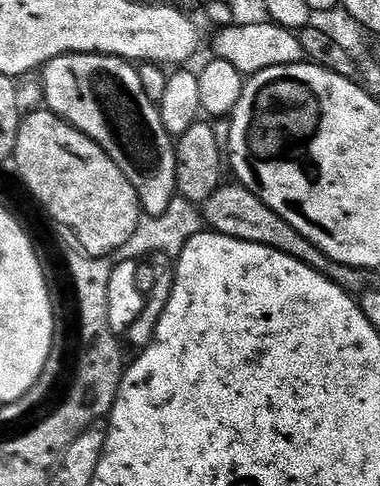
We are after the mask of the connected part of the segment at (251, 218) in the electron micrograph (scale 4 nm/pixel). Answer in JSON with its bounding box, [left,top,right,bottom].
[203,184,359,288]

